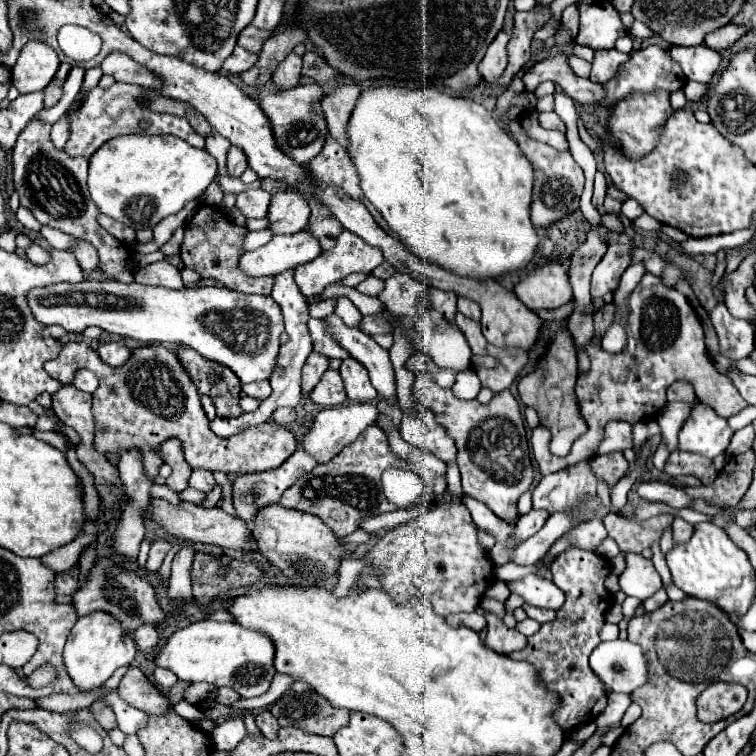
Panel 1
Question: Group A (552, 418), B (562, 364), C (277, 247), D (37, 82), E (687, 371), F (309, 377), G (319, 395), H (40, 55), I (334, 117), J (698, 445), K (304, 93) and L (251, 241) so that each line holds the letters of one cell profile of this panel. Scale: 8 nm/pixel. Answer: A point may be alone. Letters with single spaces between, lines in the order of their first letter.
A B
C
D H
E
F
G
I
J
K
L

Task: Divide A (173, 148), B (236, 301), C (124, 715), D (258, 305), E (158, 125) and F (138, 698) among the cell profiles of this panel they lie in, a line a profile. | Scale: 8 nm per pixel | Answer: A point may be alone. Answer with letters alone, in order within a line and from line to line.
A
B D
C
E
F

